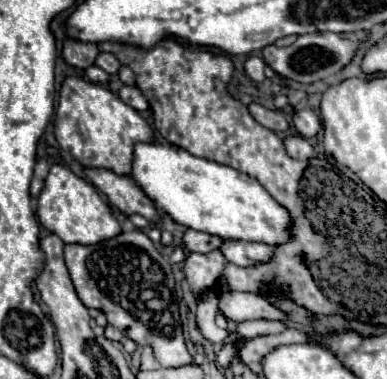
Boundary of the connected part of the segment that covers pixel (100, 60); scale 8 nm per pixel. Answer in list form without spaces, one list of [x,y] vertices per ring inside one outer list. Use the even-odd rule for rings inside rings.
[[[101,52],[99,56],[97,56],[97,62],[95,62],[99,68],[103,68],[107,74],[117,74],[117,70],[119,70],[119,60],[115,58],[115,54],[111,54],[111,52]]]

